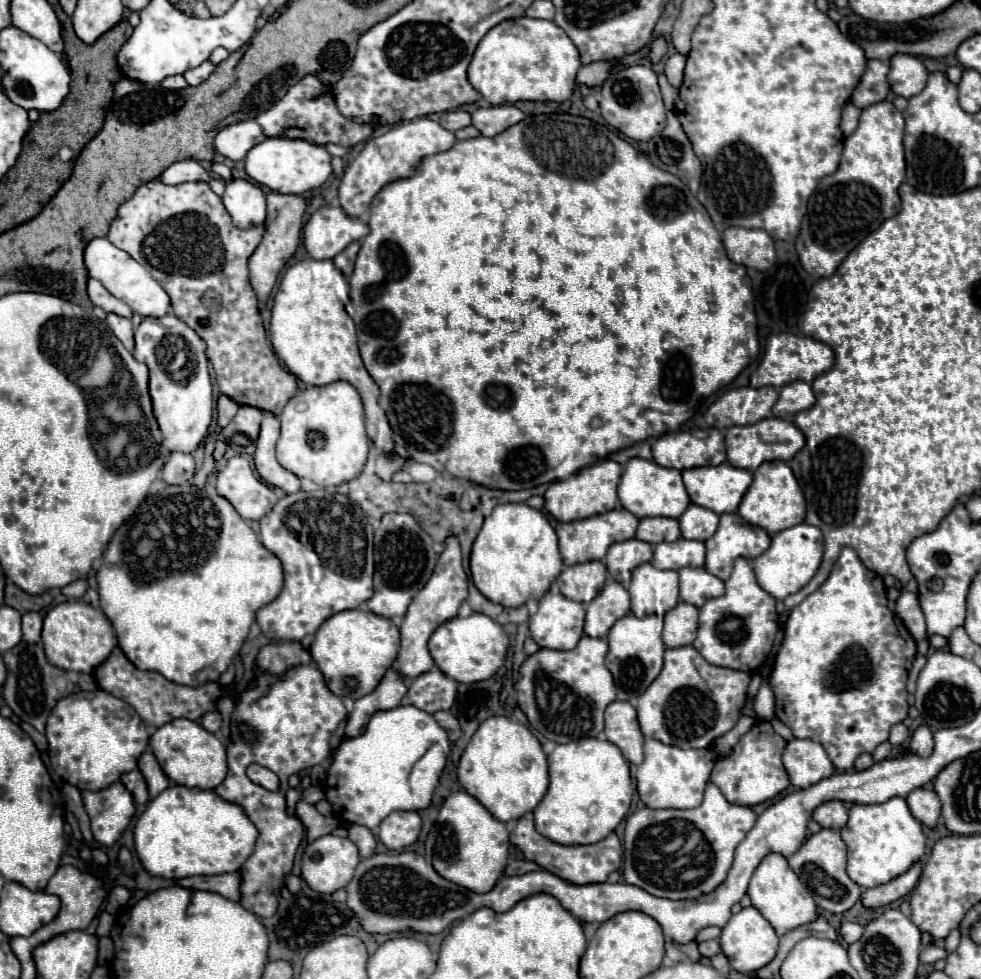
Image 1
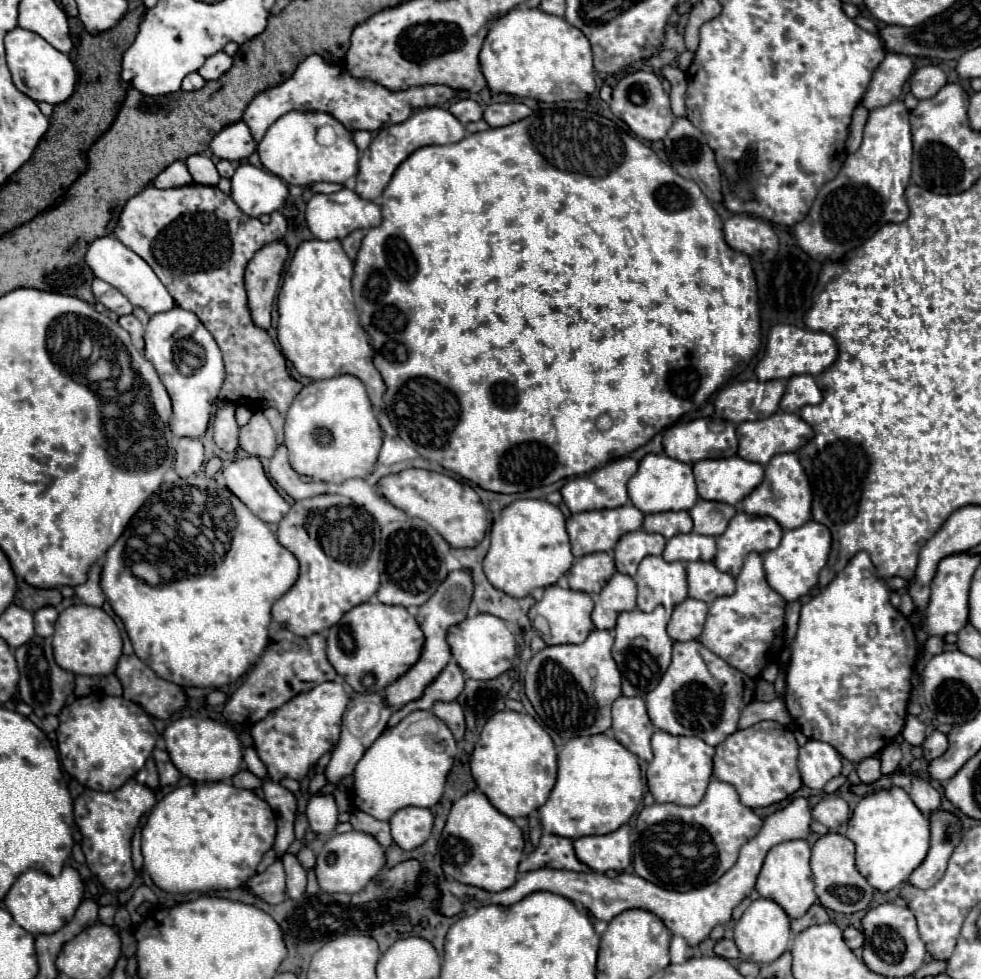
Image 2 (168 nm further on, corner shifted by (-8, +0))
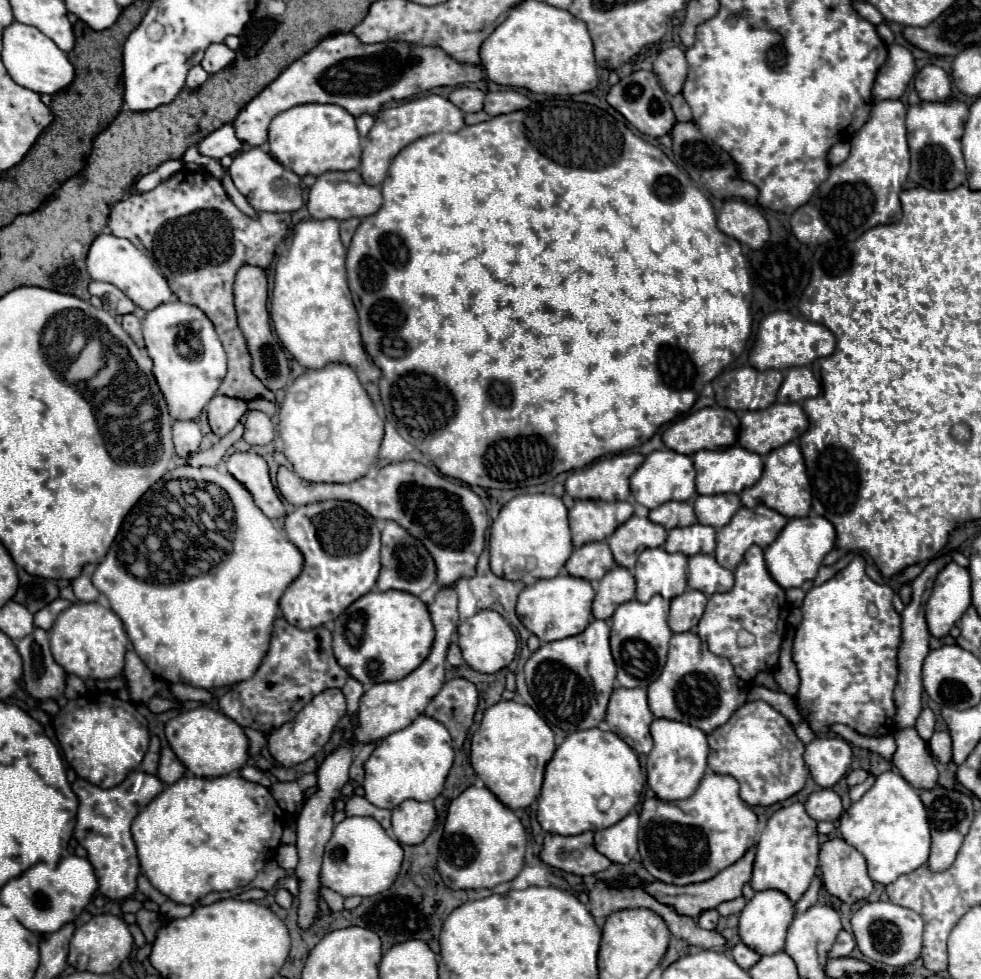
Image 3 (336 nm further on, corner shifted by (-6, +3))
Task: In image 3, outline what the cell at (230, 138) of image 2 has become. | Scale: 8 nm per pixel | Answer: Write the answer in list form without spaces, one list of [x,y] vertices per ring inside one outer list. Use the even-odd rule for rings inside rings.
[[[224,124],[222,128],[210,132],[200,144],[198,144],[198,152],[202,156],[220,160],[222,156],[232,156],[242,148],[242,142],[236,138],[234,128],[230,124]]]

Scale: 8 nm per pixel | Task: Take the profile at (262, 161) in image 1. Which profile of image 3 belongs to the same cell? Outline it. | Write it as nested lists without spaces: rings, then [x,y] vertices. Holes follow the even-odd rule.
[[[302,104],[276,116],[270,124],[268,146],[272,156],[298,176],[328,172],[332,168],[348,170],[360,166],[360,134],[354,116],[336,104]]]

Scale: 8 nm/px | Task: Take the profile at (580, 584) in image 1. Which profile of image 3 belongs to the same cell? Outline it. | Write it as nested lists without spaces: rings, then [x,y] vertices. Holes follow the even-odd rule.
[[[588,542],[572,552],[566,562],[566,570],[572,576],[580,576],[584,580],[600,580],[614,566],[612,550],[606,542]]]

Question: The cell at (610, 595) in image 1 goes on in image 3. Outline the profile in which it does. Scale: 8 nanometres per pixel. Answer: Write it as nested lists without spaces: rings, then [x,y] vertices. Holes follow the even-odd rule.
[[[614,566],[606,572],[606,576],[598,582],[592,614],[598,620],[608,620],[612,612],[624,604],[630,602],[636,594],[636,582],[628,568]]]

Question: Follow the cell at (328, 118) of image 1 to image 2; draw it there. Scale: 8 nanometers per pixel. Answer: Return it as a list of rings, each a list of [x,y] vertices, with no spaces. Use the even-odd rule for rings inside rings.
[[[310,55],[306,61],[298,65],[296,73],[286,83],[260,93],[244,111],[242,121],[250,127],[254,141],[260,141],[270,129],[270,125],[278,121],[282,115],[286,115],[288,111],[328,113],[352,133],[354,131],[376,133],[384,125],[396,125],[406,121],[414,109],[444,105],[446,101],[452,101],[454,97],[458,97],[458,93],[442,85],[412,87],[410,91],[390,93],[384,87],[378,87],[376,83],[362,83],[358,79],[350,79],[346,69],[324,63],[320,55]]]

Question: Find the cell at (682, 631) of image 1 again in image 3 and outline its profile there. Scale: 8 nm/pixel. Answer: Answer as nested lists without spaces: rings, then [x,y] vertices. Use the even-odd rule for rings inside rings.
[[[686,590],[684,594],[676,596],[670,606],[668,626],[672,632],[688,632],[696,630],[708,598],[698,590]]]

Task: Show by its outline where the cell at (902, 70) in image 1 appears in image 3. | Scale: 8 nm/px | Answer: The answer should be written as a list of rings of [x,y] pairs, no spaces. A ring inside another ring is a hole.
[[[924,66],[916,78],[914,78],[914,88],[918,96],[926,102],[946,102],[952,98],[952,84],[948,74],[938,68],[938,66]]]

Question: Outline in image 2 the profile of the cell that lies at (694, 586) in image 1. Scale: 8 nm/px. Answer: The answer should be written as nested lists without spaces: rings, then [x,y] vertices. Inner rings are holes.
[[[688,563],[688,597],[712,603],[718,597],[734,593],[734,577],[716,569],[714,563]]]

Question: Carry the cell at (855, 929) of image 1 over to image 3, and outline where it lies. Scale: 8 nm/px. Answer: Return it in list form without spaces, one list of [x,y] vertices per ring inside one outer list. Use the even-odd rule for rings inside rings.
[[[842,930],[842,932],[838,934],[838,940],[836,940],[836,944],[834,944],[834,946],[832,946],[832,950],[828,952],[828,958],[850,956],[850,952],[854,950],[854,946],[856,946],[856,942],[854,942],[854,936],[852,936],[850,932]]]

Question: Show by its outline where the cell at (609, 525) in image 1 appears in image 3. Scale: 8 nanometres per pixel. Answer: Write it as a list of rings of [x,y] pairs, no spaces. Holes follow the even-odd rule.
[[[576,500],[570,510],[570,530],[574,546],[582,546],[596,540],[606,540],[624,520],[634,514],[628,502],[604,502],[604,500]]]

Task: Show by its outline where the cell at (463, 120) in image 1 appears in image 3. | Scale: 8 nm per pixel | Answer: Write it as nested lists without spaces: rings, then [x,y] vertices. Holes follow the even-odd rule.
[[[458,86],[450,92],[450,100],[464,112],[480,112],[484,102],[484,92],[478,88]]]

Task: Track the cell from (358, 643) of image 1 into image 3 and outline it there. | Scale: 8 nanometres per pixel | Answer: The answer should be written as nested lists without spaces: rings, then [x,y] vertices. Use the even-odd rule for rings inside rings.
[[[372,590],[352,602],[334,622],[334,656],[366,688],[378,682],[402,680],[428,656],[434,642],[434,624],[428,606],[410,592]]]

